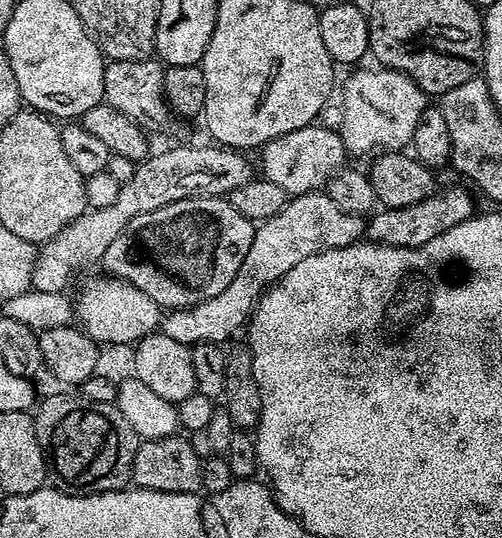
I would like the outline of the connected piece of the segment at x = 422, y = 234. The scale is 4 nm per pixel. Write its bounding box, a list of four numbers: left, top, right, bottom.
[366,188,473,248]

